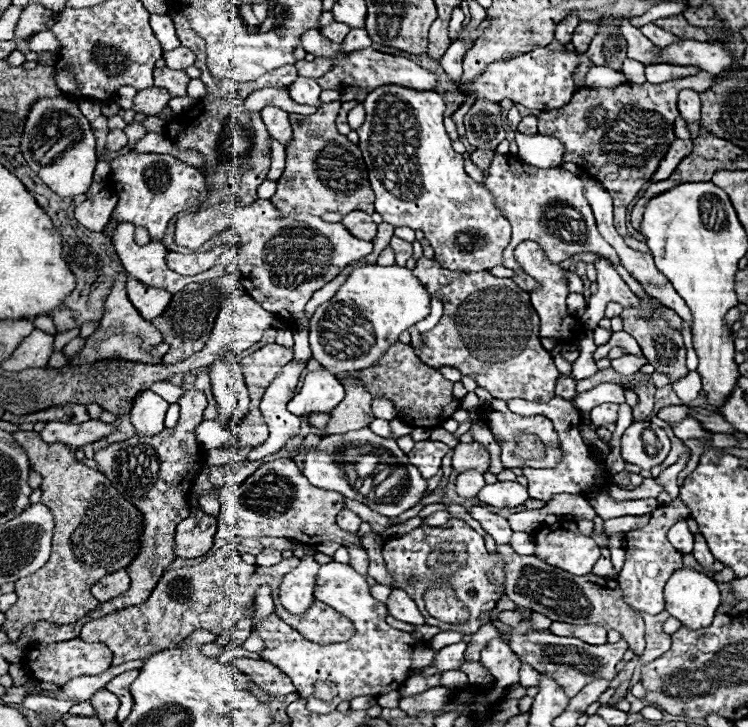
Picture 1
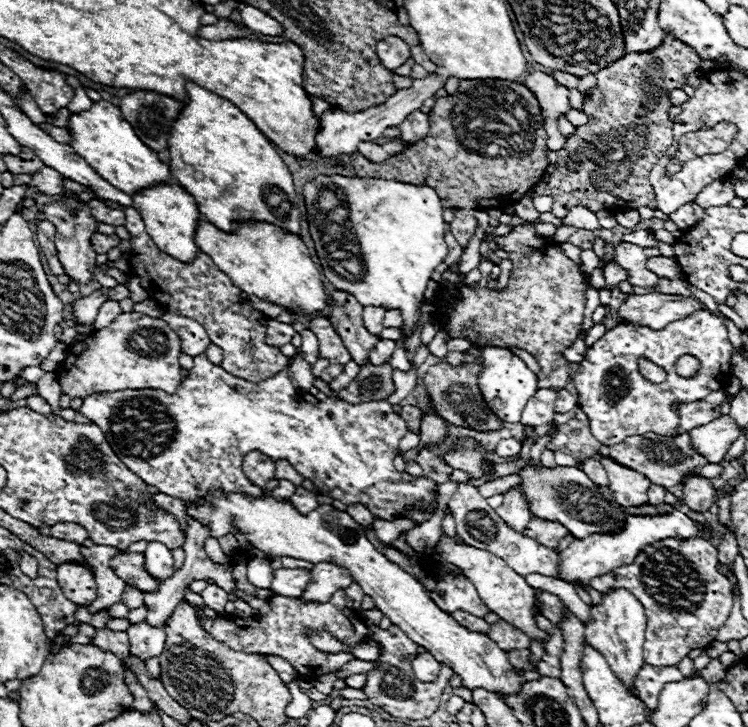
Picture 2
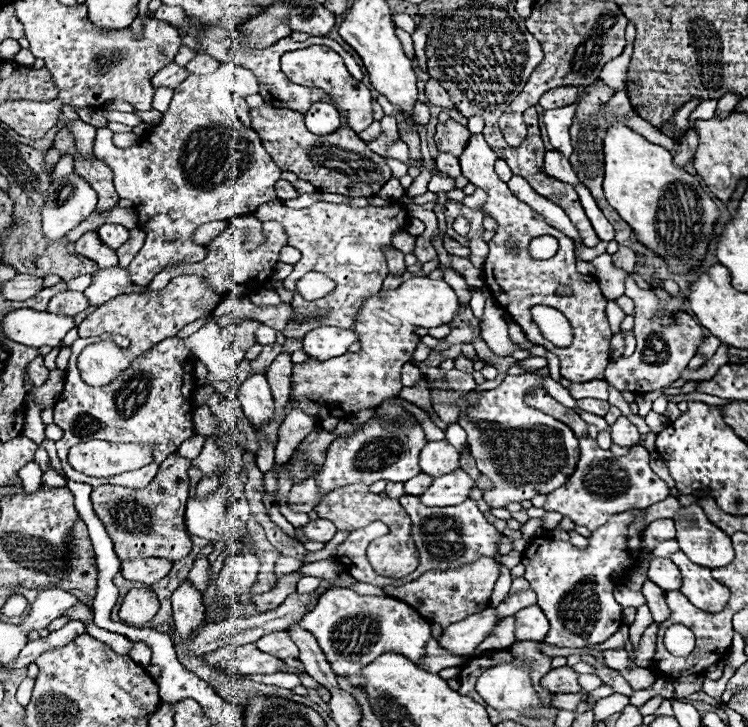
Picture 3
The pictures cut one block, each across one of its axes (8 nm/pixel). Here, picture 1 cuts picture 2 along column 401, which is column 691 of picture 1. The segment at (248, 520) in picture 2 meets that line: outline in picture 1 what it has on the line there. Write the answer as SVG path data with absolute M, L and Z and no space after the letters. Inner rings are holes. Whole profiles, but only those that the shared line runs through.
M694 568L676 570L666 582L666 610L686 628L698 630L712 624L720 606L718 584Z

